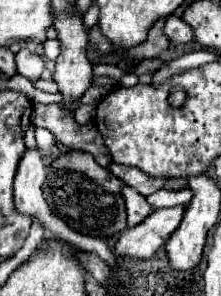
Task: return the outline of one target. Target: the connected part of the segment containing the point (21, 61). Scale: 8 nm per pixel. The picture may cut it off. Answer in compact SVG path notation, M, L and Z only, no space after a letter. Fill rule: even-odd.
M22 48L18 54L16 54L16 74L24 76L24 78L30 78L30 80L36 80L40 78L42 70L44 70L44 58L38 56L38 54L30 54L28 48Z

